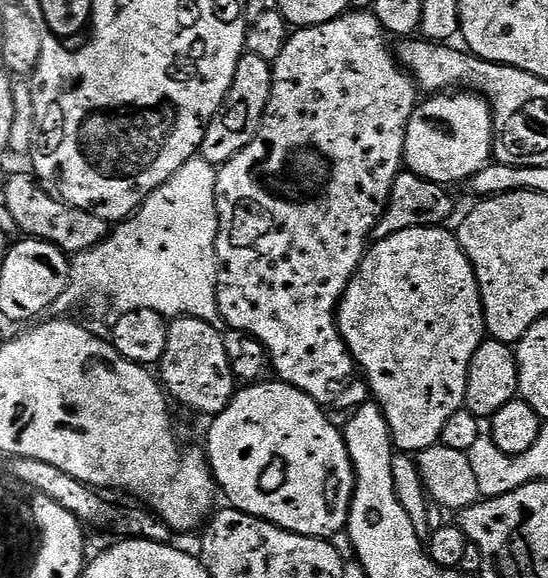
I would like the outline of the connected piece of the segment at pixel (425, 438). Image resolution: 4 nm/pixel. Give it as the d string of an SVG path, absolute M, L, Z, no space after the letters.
M438 226L436 228L412 228L403 230L399 234L391 234L386 240L376 241L366 251L361 266L353 276L353 281L347 286L345 295L341 297L341 303L337 305L337 329L345 340L349 352L353 356L356 367L365 371L369 379L369 388L373 391L372 399L381 408L386 422L393 435L393 443L402 453L418 454L436 445L440 441L443 430L451 418L451 414L462 411L465 403L465 391L467 390L467 378L471 358L475 350L479 350L482 340L486 339L485 311L481 301L481 291L475 270L463 250L463 246L448 227Z

